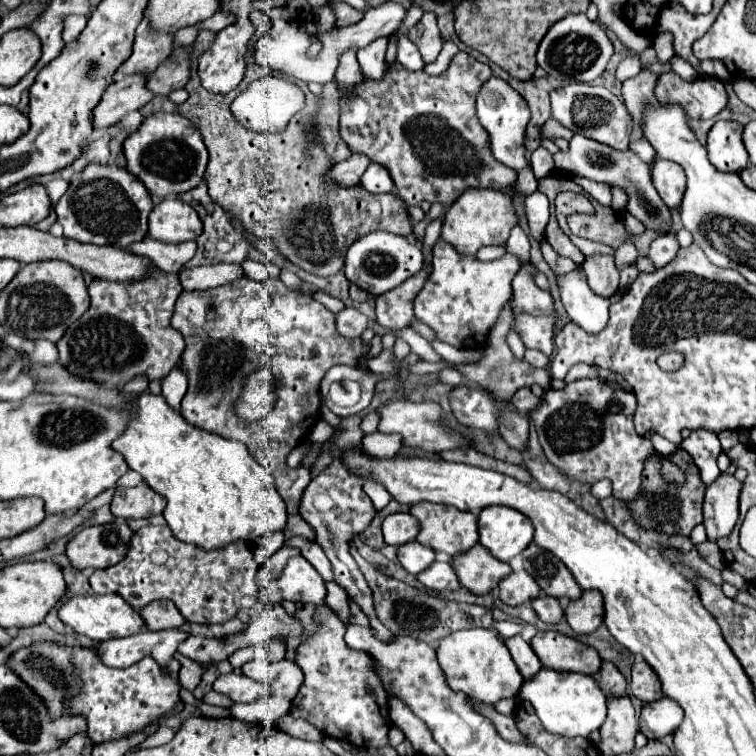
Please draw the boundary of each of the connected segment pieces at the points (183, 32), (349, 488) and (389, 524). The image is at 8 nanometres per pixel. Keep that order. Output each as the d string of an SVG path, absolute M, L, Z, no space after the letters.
M194 25L194 27L184 27L184 29L180 29L180 31L176 33L176 41L174 41L174 45L186 45L186 43L190 45L190 43L194 43L200 31L202 31L202 29L196 31L196 25Z
M340 457L334 459L328 465L328 469L324 469L324 473L314 477L314 485L308 485L304 489L304 495L302 495L302 501L300 501L300 515L316 531L316 543L322 545L324 553L328 555L328 559L332 563L332 569L334 569L334 577L338 577L336 583L342 589L346 589L348 597L354 603L358 603L360 609L370 617L370 625L376 631L376 637L380 641L390 641L392 633L374 617L374 603L372 603L370 587L368 587L364 575L360 573L356 561L348 553L350 539L354 535L362 533L376 515L376 509L374 509L370 497L362 489L362 479L354 477L354 473L350 473L348 465Z
M392 513L384 519L382 531L384 531L384 541L388 545L400 547L416 539L420 525L418 525L418 519L412 517L410 513Z

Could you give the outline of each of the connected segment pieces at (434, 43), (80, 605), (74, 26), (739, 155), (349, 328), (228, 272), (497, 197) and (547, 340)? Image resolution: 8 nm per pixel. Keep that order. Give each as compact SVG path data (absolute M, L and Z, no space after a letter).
M424 13L420 23L414 25L406 35L418 47L418 51L426 63L436 61L436 57L442 49L442 37L440 37L440 29L436 25L434 13Z
M82 595L72 597L60 607L60 619L72 627L78 635L86 635L94 641L106 641L114 637L130 637L146 629L146 623L140 611L132 609L122 597L118 595Z
M74 15L74 17L66 17L64 21L64 31L62 31L62 39L64 43L72 43L78 39L78 35L84 31L88 23L88 17L80 17L80 15Z
M716 121L708 133L708 159L724 173L740 173L748 167L748 153L742 143L742 125L736 121Z
M344 309L342 313L336 315L336 327L342 335L346 337L356 337L362 335L362 331L366 327L374 327L375 333L384 336L388 329L380 326L377 322L368 321L362 313L358 313L356 309Z
M220 263L220 265L188 269L180 275L180 281L184 289L208 289L208 287L216 287L216 285L224 285L224 283L242 279L242 277L244 277L244 269L240 265Z
M466 189L466 193L462 193L462 197L458 197L446 209L440 239L448 241L460 255L474 257L482 247L506 245L514 223L516 223L514 205L510 197L506 197L506 193L494 189Z
M548 315L548 317L518 317L518 321L514 321L514 327L520 333L520 337L522 337L522 341L528 349L538 349L544 355L552 353L554 315Z

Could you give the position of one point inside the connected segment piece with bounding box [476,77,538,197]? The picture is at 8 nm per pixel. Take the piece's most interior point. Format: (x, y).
(503, 112)

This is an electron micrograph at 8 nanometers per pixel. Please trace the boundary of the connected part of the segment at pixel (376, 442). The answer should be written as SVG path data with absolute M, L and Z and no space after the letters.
M372 433L372 435L364 435L360 441L360 449L364 455L372 457L372 459L390 459L394 457L394 453L398 453L400 449L400 437L398 435L384 435L384 433Z

